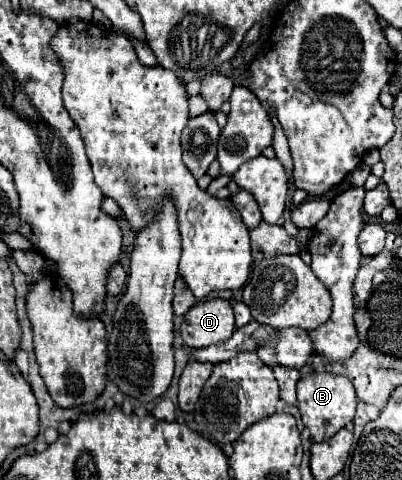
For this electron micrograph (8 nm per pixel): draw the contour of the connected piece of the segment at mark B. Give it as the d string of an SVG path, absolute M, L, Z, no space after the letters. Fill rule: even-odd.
M309 373L303 375L297 383L297 407L305 427L311 431L313 441L325 441L333 437L341 427L347 427L353 421L357 395L351 381L345 375L335 373Z

